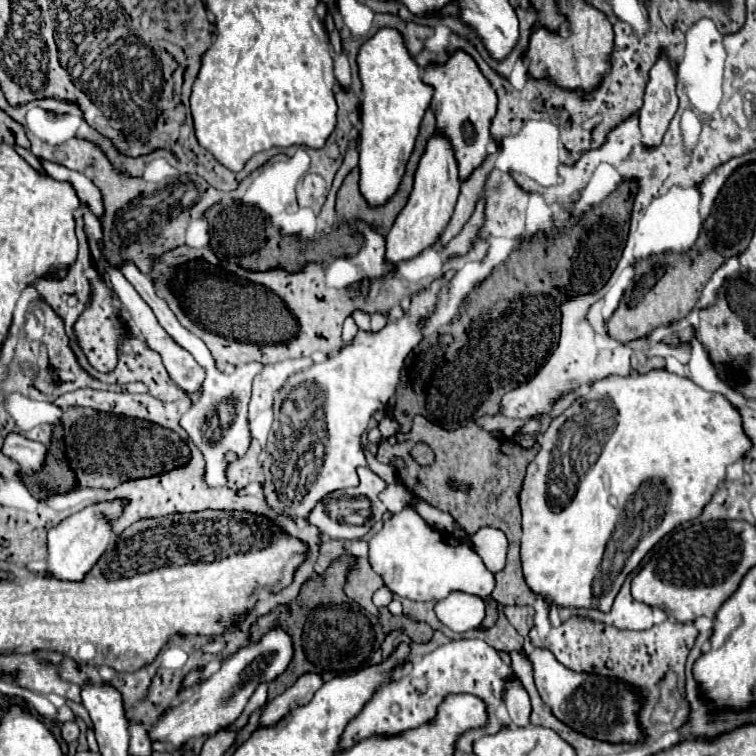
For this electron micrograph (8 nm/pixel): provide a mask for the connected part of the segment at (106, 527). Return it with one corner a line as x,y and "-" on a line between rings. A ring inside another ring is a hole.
129,499
97,501
97,503
91,503
87,509
73,513
71,517
53,525
49,529
49,537
47,537
49,539
47,571
59,579
81,581
83,575
97,563
97,559
107,549
111,535
113,535
113,521
121,515
121,509
125,509
127,503
129,503

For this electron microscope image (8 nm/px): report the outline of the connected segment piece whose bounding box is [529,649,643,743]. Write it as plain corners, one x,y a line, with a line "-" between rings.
533,649
529,657
533,661
535,685
539,689
541,699
553,711
553,715
557,719
561,719
565,725
569,725
575,731
585,733
589,737
595,737
601,741
611,741
611,743
619,743
619,741
635,743
635,741
643,739
641,729
637,725
639,701
623,683
601,679
597,675
575,673
575,671
563,667
545,649

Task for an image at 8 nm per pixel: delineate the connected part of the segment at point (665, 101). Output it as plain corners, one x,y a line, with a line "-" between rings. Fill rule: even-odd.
661,51
649,71
643,107
639,113
643,145
653,147
661,143
661,137
667,131
669,121
677,111
675,83
677,83
677,73
669,61
669,55

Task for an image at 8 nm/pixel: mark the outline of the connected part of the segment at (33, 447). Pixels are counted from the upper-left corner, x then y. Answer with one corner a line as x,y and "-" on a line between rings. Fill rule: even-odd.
9,433
3,441
3,447
1,447
1,453
5,457
9,457
11,461
15,461
21,469
25,471
39,471
41,465
43,465
43,459
45,459
45,445
43,443
37,443
37,441
31,441
19,433

